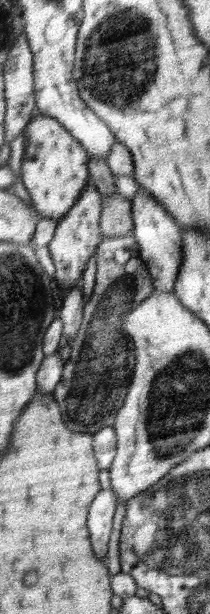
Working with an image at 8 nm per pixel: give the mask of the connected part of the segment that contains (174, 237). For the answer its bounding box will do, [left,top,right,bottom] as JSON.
[131,186,184,292]

